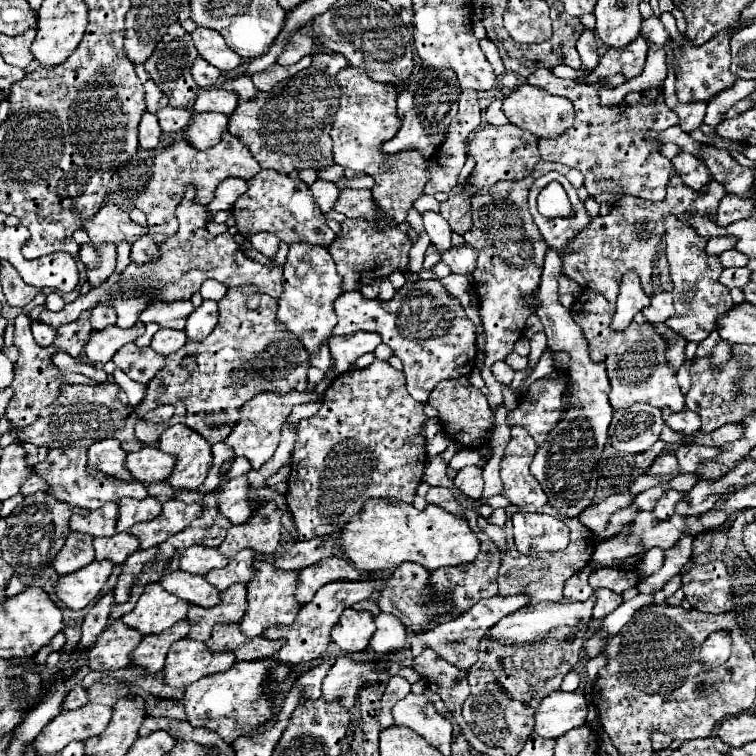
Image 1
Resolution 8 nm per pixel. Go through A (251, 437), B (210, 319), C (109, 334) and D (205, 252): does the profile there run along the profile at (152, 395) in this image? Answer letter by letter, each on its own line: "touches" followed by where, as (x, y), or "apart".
A: touches (253, 396)
B: touches (211, 329)
C: apart
D: touches (245, 284)

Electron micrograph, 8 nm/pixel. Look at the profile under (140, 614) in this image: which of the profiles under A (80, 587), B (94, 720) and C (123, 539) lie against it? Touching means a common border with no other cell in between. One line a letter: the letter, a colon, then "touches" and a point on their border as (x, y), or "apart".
A: apart
B: apart
C: apart

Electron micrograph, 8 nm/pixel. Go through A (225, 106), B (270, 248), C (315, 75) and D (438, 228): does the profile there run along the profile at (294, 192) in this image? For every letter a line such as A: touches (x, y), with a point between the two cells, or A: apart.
A: apart
B: touches (266, 232)
C: touches (274, 170)
D: apart

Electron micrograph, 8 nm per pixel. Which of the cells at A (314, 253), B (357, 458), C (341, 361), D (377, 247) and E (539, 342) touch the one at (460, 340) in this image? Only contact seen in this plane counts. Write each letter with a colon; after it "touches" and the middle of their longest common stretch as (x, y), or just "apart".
A: touches (335, 311)
B: touches (407, 390)
C: touches (360, 330)
D: touches (351, 290)
E: apart

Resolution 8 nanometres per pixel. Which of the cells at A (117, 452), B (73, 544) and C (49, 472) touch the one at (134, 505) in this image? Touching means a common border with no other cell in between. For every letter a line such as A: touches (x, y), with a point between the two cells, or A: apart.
A: apart
B: apart
C: touches (131, 498)

